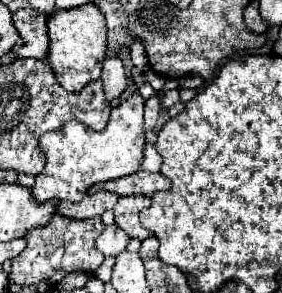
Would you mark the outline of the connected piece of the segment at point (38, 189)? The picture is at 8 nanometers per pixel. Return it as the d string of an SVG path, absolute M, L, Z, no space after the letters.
M139 93L127 97L111 111L111 119L105 131L93 131L79 121L69 121L63 129L49 131L39 137L39 149L47 163L43 173L35 175L33 199L37 203L51 199L71 203L81 201L91 185L135 173L143 161L143 145L143 99Z

